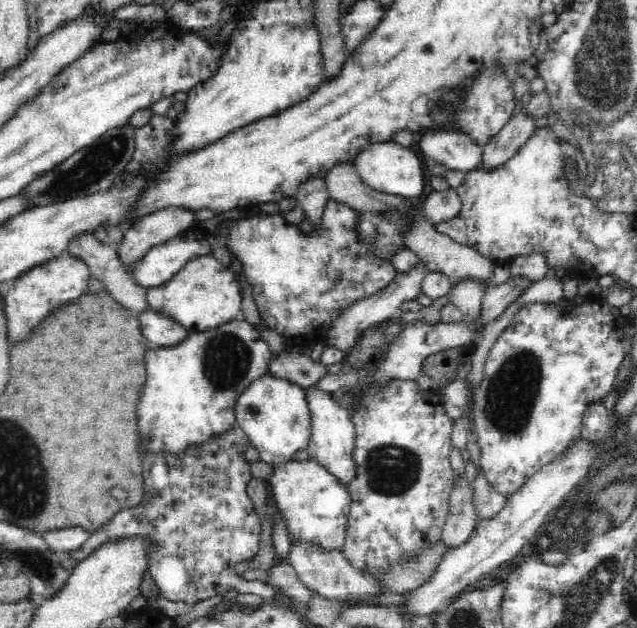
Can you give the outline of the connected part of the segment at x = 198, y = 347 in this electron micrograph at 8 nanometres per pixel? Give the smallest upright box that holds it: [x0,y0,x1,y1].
[136,317,273,457]

